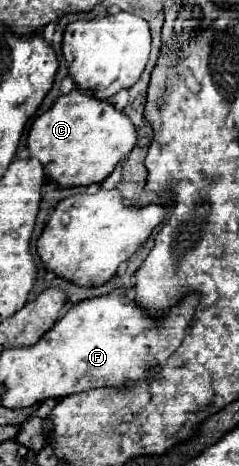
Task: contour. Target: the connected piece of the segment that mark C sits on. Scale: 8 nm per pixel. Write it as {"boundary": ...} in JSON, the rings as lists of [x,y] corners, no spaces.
{"boundary":[[[71,90],[31,124],[27,150],[31,158],[43,164],[47,182],[55,182],[59,188],[71,188],[101,184],[129,156],[135,142],[137,132],[123,112],[79,90]]]}

